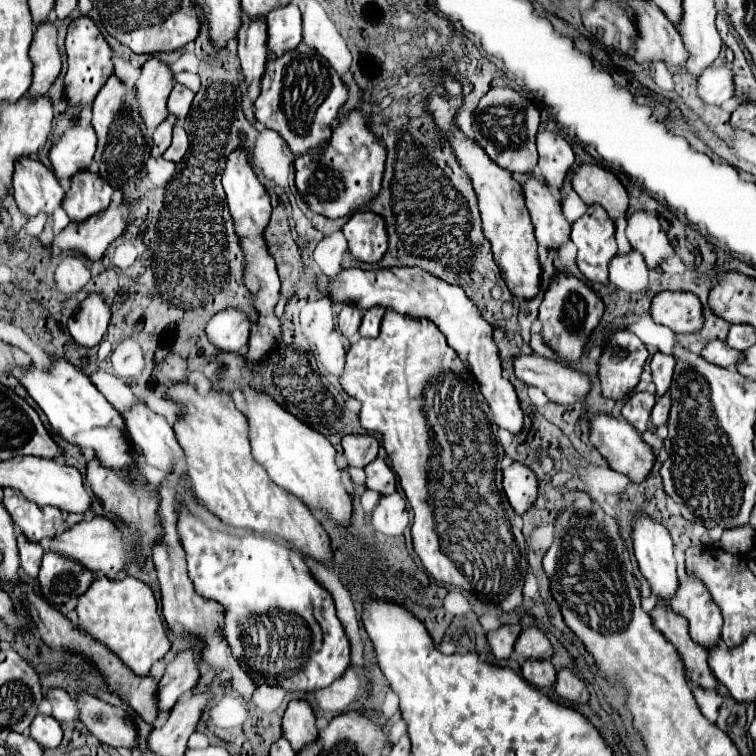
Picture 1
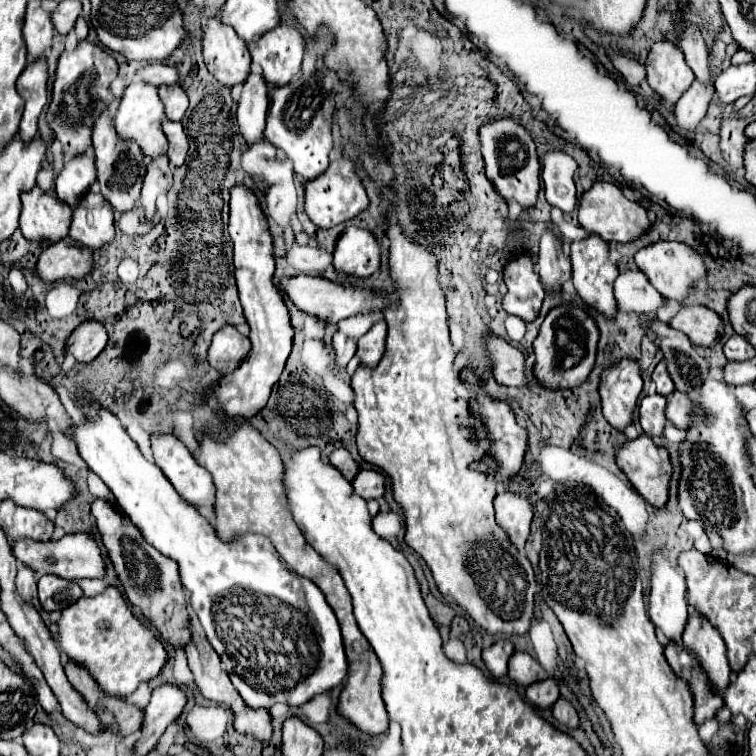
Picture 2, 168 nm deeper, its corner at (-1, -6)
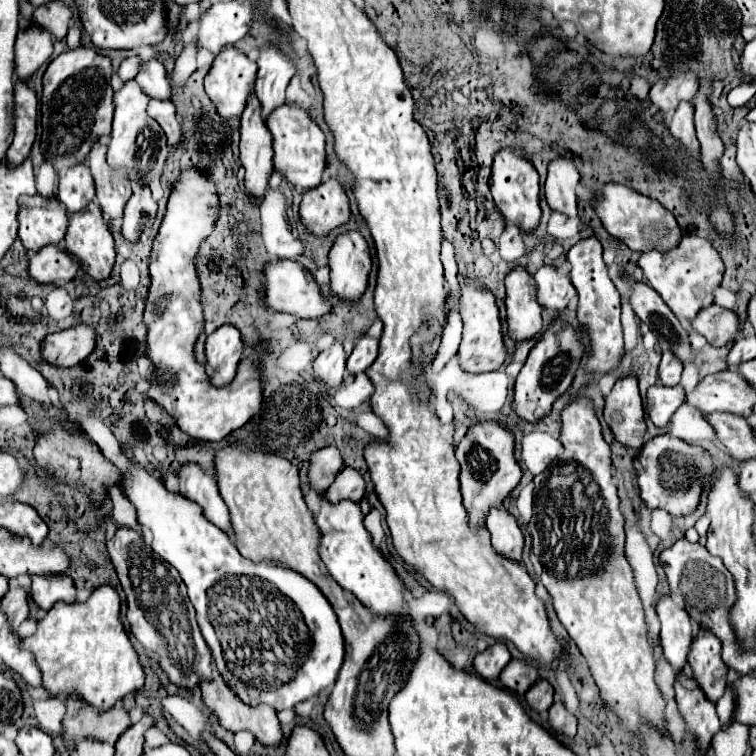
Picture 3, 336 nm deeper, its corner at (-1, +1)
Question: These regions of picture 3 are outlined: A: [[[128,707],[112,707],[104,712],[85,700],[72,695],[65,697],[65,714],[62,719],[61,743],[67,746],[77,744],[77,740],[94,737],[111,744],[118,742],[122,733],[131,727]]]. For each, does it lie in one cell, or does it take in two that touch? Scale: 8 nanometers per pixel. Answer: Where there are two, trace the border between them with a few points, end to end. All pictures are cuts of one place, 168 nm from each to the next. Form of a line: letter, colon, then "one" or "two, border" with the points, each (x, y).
A: one

